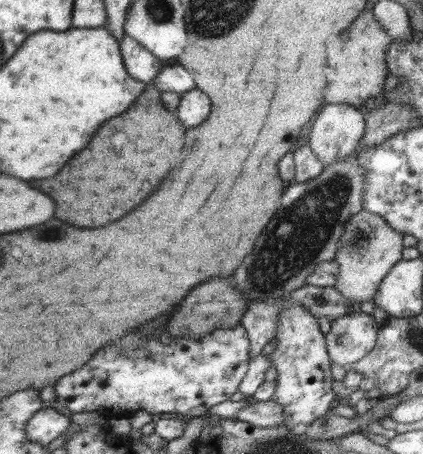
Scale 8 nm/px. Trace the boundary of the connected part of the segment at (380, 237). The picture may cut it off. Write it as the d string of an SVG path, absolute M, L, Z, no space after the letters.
M360 211L348 221L334 259L340 265L340 271L336 272L334 289L338 289L346 297L349 306L352 301L370 301L378 293L384 277L403 259L403 237L402 233L398 233L386 223L386 219L370 211Z

